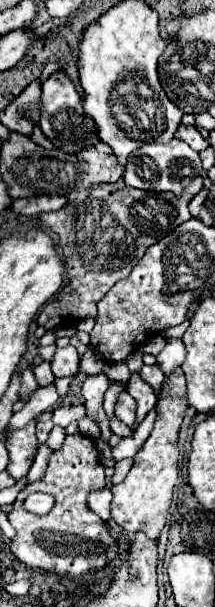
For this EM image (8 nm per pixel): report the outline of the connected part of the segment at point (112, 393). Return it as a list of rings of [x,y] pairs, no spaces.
[[[119,385],[109,387],[109,389],[107,389],[107,393],[105,393],[105,403],[103,403],[103,405],[105,405],[105,413],[107,413],[107,417],[109,417],[109,419],[115,415],[114,406],[119,393],[121,393],[121,387],[119,387]]]

